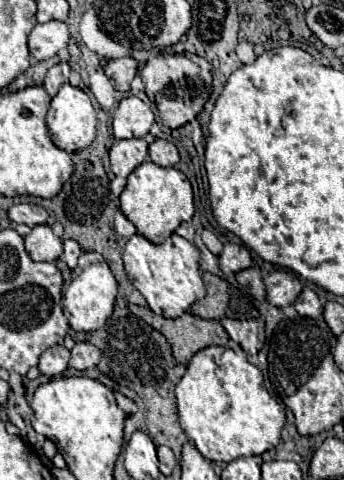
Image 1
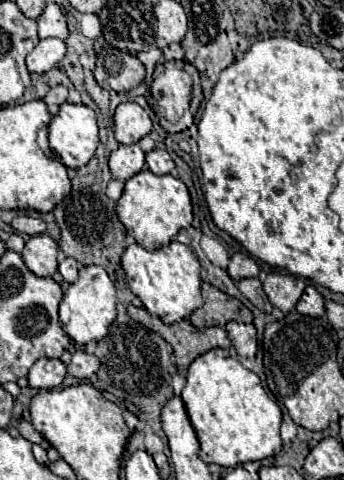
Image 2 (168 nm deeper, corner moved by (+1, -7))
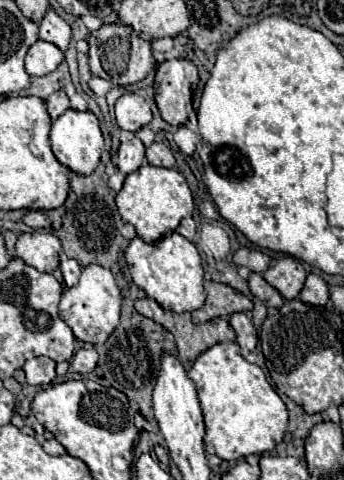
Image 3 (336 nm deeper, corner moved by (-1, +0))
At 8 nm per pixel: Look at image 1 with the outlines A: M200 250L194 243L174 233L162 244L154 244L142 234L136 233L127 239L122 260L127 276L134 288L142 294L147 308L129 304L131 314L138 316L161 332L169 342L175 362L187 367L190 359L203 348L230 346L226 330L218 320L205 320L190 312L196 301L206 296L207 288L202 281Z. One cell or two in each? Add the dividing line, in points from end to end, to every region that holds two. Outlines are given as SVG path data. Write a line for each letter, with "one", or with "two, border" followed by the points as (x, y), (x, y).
A: two, border (147, 308), (169, 318), (178, 317), (185, 311), (189, 311)

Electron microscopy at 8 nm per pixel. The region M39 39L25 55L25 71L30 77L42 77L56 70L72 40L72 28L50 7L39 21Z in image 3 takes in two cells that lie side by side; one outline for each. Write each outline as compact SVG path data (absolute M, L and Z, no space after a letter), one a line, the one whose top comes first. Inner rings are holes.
M50 7L39 21L39 39L52 42L62 52L66 52L72 40L72 28L55 10Z
M37 39L25 55L25 71L30 77L42 77L56 70L64 59L64 52L52 42Z

